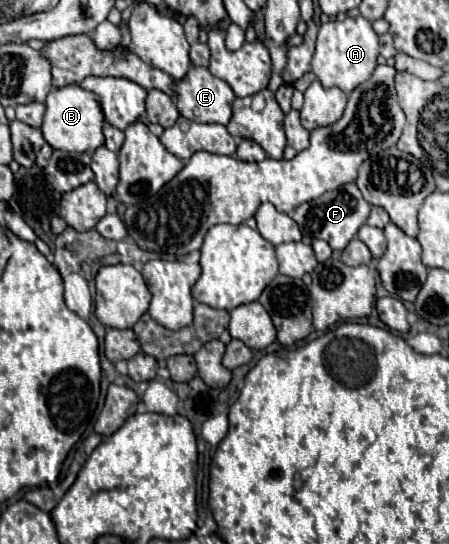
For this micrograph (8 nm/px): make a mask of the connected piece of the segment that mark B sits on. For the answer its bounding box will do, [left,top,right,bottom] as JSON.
[43,85,103,153]

